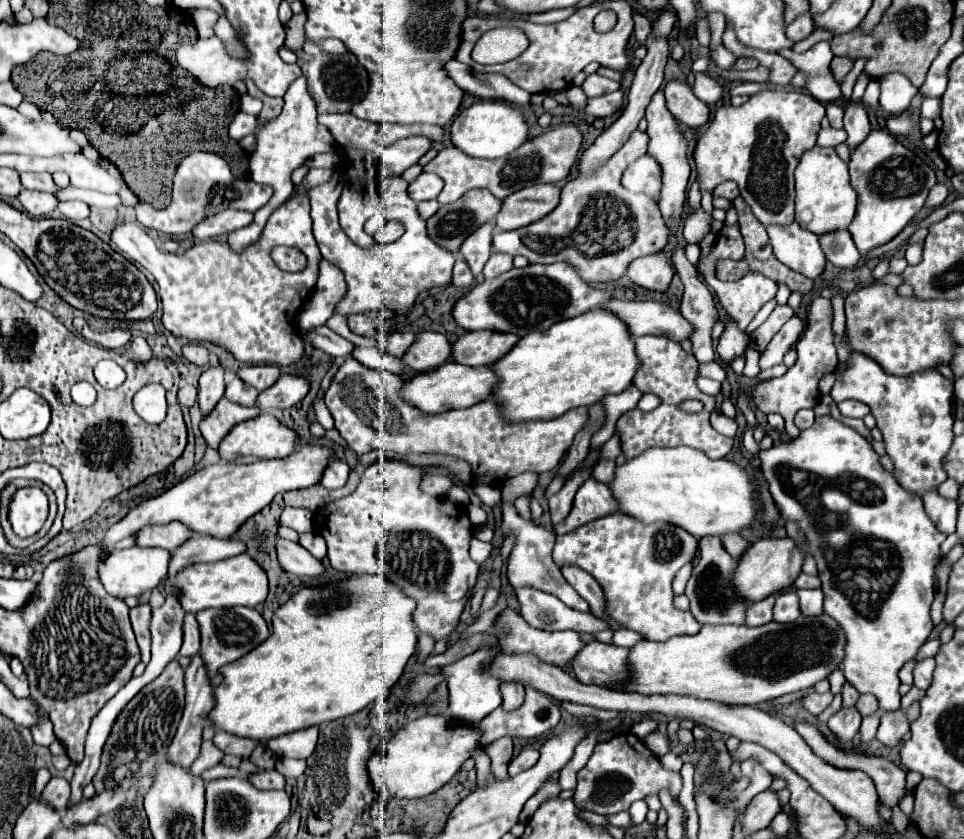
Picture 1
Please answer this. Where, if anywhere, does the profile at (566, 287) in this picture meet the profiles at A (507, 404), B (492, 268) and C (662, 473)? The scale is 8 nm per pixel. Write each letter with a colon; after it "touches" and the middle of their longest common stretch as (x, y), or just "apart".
A: touches (558, 321)
B: touches (499, 274)
C: apart

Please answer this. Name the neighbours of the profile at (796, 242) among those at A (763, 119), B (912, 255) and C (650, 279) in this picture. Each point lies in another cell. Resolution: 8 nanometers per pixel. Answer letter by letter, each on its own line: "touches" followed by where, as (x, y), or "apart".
A: touches (779, 224)
B: apart
C: apart

